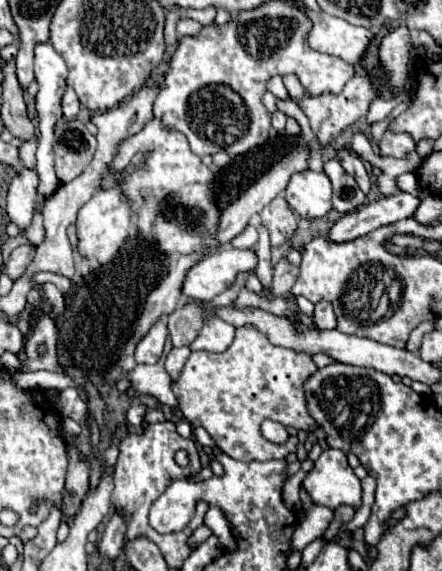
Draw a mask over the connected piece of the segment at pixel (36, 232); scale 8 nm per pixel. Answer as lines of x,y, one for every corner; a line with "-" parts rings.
40,209
34,211
34,219
32,219
30,227
22,233
22,237
26,237
34,245
42,243
42,239
44,239
44,227
42,227
42,213
40,213

